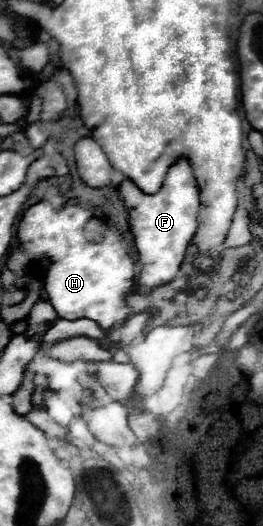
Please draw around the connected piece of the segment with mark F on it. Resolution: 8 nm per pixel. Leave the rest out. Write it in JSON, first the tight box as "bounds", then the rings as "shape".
{"bounds":[118,158,200,292],"shape":[[[186,158],[176,160],[168,170],[162,188],[154,194],[140,192],[140,188],[136,188],[136,182],[128,178],[120,182],[118,192],[128,210],[128,224],[130,232],[134,234],[134,246],[140,264],[140,274],[136,278],[134,292],[156,290],[160,286],[170,284],[180,272],[188,246],[192,244],[192,236],[196,236],[198,228],[200,188],[196,184],[196,176],[192,172],[190,162]]]}

